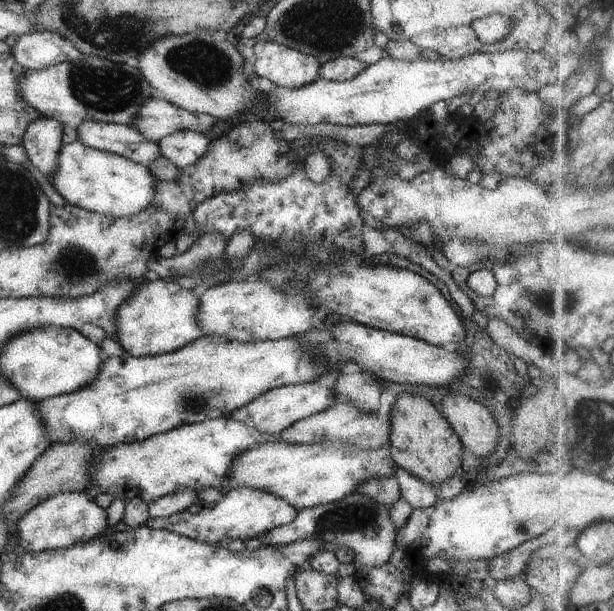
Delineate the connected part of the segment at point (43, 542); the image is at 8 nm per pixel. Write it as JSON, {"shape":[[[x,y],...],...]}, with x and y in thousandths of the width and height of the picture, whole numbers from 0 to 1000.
{"shape":[[[140,805],[101,807],[55,828],[26,856],[28,887],[55,907],[78,900],[107,900],[125,887],[143,887],[178,871],[173,835]]]}

